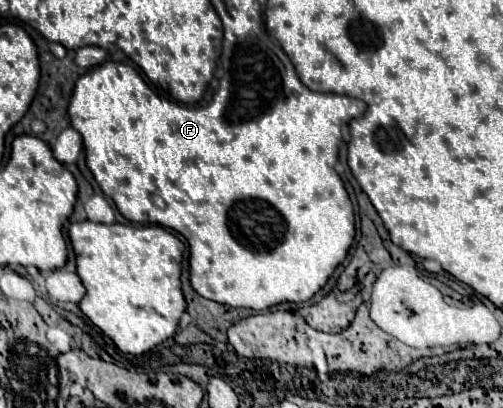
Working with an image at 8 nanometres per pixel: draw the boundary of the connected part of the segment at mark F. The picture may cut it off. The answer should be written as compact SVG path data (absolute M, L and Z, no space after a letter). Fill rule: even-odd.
M228 24L224 28L224 42L222 42L220 60L222 60L222 68L224 68L224 76L220 80L220 90L215 93L214 102L210 102L208 106L200 106L200 108L184 106L184 104L170 102L164 97L159 97L148 88L148 84L142 80L142 76L130 64L104 62L104 64L96 66L94 70L90 70L88 74L84 74L76 82L76 88L74 88L70 106L68 106L68 116L70 116L72 128L76 128L82 134L84 150L86 150L86 162L88 162L88 168L92 170L96 182L100 184L102 192L108 198L114 200L116 208L120 210L120 214L126 220L144 224L144 216L146 216L148 224L158 224L158 226L164 226L164 228L172 228L188 240L190 252L192 252L192 256L190 256L190 282L192 282L192 288L200 296L204 296L208 300L214 300L218 304L228 304L228 306L234 306L234 308L252 308L252 310L266 310L266 308L276 306L280 302L310 300L326 284L326 280L336 270L336 266L346 258L346 254L348 254L348 250L354 242L356 228L354 228L352 202L348 198L348 192L346 192L340 176L334 170L334 164L338 160L338 146L340 146L340 140L342 140L342 136L340 136L342 124L346 124L354 118L360 118L366 112L366 104L362 100L340 96L340 94L322 94L322 92L310 92L310 90L306 90L306 94L301 94L305 87L281 47L275 46L272 50L262 40L258 42L258 40L252 40L252 38L236 36L228 28ZM196 178L202 178L202 180L200 180L200 184L192 186Z

